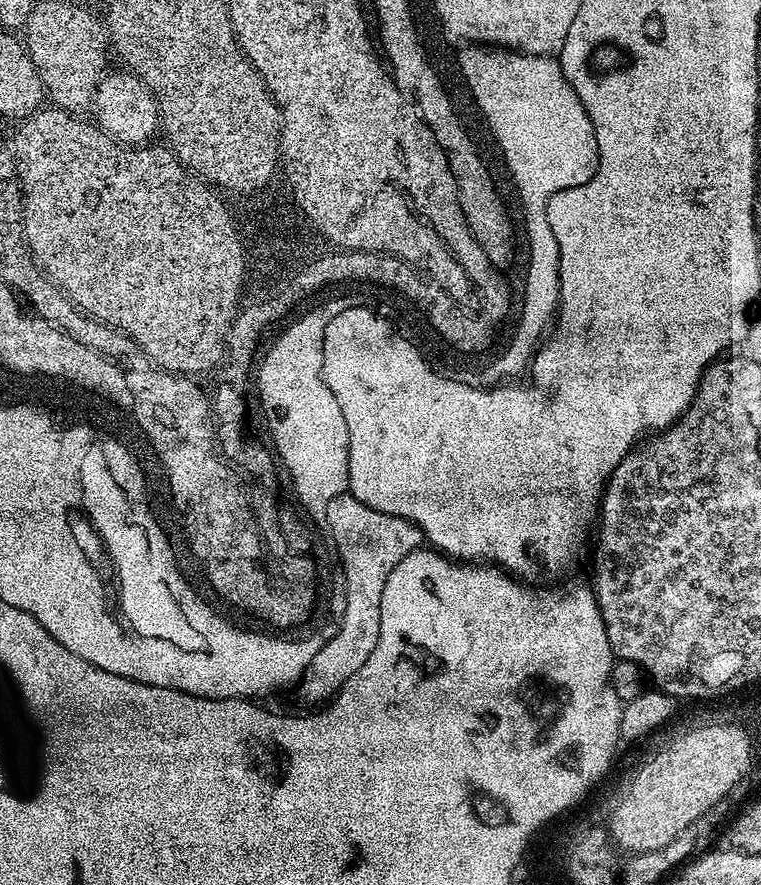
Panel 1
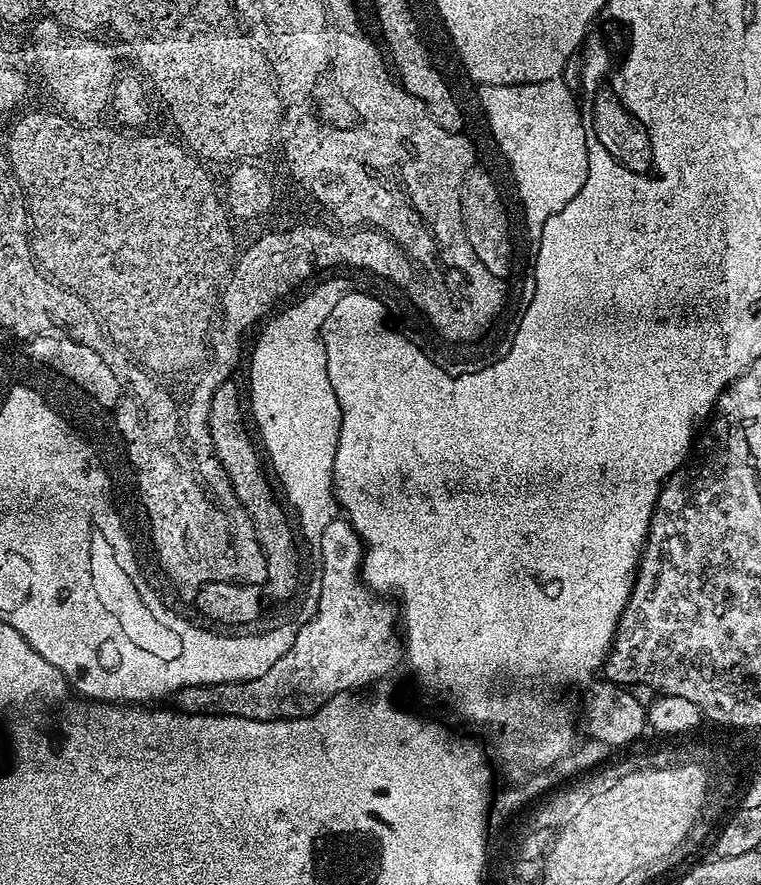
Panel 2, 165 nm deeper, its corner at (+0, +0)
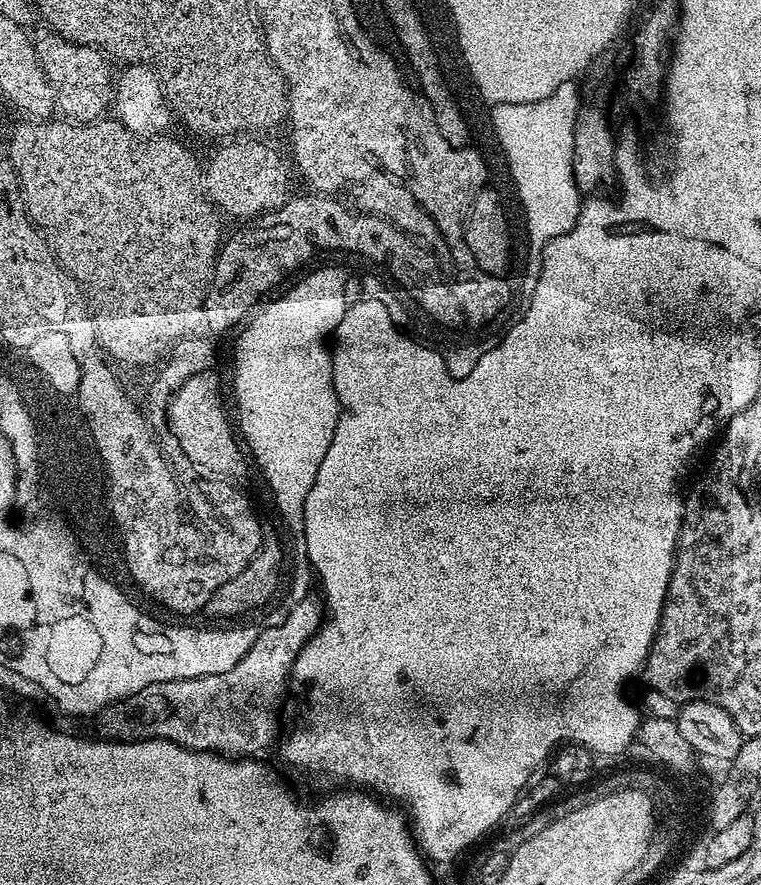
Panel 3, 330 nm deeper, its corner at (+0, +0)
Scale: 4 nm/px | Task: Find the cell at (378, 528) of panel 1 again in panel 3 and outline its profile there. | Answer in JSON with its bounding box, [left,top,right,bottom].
[220,594,326,758]

